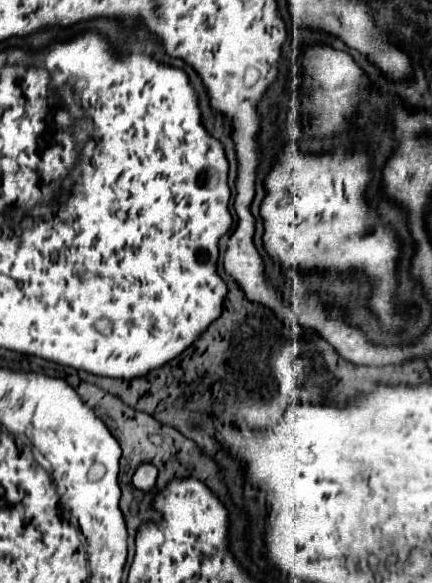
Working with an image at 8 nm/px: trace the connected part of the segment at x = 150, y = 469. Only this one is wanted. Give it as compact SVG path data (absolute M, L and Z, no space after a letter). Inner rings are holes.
M150 463L140 465L140 467L136 469L134 477L132 477L134 487L140 489L140 491L144 491L144 493L150 493L150 491L154 489L154 485L156 485L156 475L154 475L154 471L156 471L156 467L150 465Z

